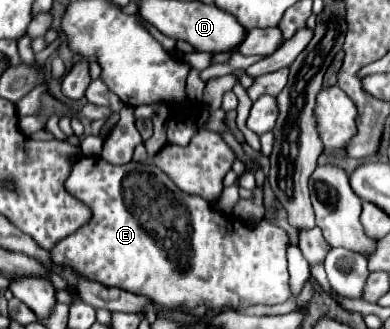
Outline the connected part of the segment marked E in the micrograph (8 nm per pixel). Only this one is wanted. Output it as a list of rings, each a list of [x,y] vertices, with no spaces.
[[[79,158],[73,166],[65,188],[91,206],[91,220],[73,236],[63,238],[53,250],[55,264],[71,266],[77,274],[105,286],[117,286],[133,294],[145,294],[155,304],[165,308],[177,306],[253,306],[253,304],[283,304],[291,298],[289,272],[287,272],[287,248],[291,244],[289,234],[265,220],[259,226],[245,226],[237,216],[225,216],[215,212],[209,202],[197,196],[181,192],[165,172],[155,164],[129,162],[113,166],[101,158]]]

